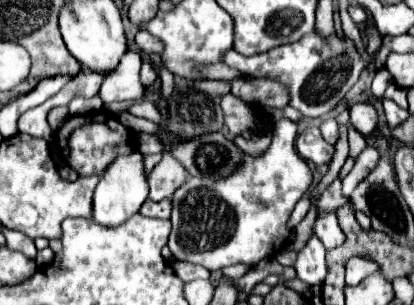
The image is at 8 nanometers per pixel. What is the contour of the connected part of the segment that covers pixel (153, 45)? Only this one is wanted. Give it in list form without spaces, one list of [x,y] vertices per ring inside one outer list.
[[[140,30],[138,34],[136,34],[136,44],[138,44],[138,48],[144,52],[144,54],[150,54],[150,52],[158,52],[160,54],[160,48],[162,48],[162,44],[160,44],[160,40],[156,40],[150,32],[146,32],[146,30]]]

